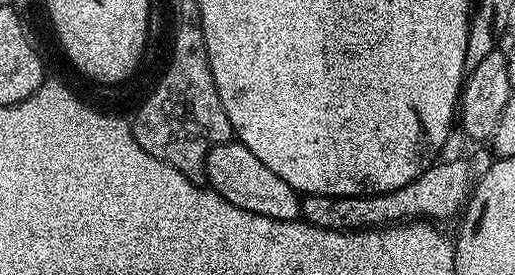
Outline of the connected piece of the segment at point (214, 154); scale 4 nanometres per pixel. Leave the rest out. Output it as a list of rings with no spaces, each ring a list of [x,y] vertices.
[[[229,140],[212,149],[204,161],[204,174],[211,189],[246,212],[258,212],[258,216],[291,222],[300,218],[301,195],[298,191],[290,188],[286,180],[274,176],[274,172],[270,172],[270,168],[266,168],[266,164],[262,164],[262,160],[258,160],[258,156],[254,156],[254,152],[250,152],[250,148],[243,146],[239,140]]]

